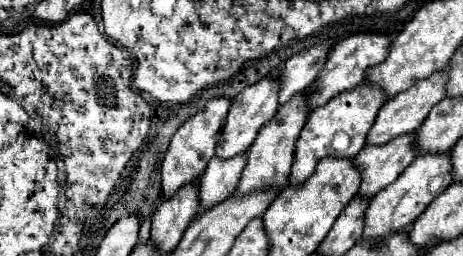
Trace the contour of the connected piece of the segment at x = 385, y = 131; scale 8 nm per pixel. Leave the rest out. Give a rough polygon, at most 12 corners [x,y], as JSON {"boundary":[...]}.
{"boundary":[[444,73],[380,107],[366,145],[386,145],[422,125],[444,99]]}

